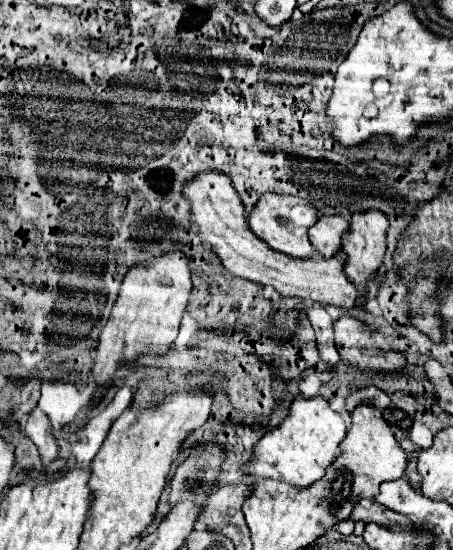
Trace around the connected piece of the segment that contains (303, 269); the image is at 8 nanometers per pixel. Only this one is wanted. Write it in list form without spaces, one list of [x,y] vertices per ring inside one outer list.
[[[221,172],[199,174],[193,182],[185,184],[185,196],[191,200],[193,206],[191,222],[199,226],[199,238],[221,258],[223,266],[231,274],[251,280],[255,284],[273,286],[281,296],[295,296],[345,310],[355,308],[353,302],[357,298],[357,288],[343,274],[343,264],[345,264],[343,250],[329,260],[325,260],[323,256],[295,260],[291,256],[273,252],[271,248],[267,248],[263,240],[259,240],[247,228],[245,208],[241,204],[241,198],[231,186],[231,180],[227,180],[227,176]]]

